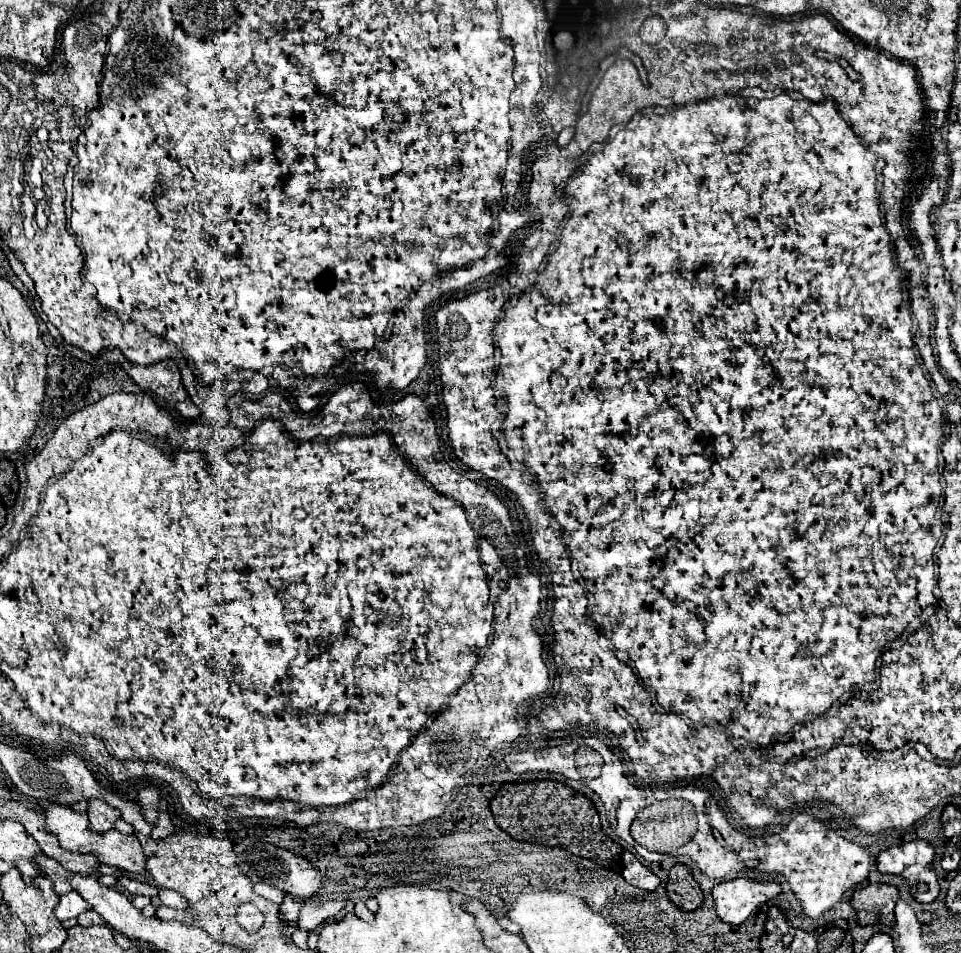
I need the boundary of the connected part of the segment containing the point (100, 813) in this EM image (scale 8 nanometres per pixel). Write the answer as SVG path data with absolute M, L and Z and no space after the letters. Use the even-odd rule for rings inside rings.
M89 799L87 801L87 815L89 815L89 829L95 833L105 833L113 829L113 823L121 817L121 813L113 807L109 807L101 799Z

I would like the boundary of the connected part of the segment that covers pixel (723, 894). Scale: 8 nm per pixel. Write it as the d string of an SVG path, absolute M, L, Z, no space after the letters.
M733 879L713 887L713 907L717 917L729 925L741 925L759 905L775 899L781 893L781 885L771 881Z

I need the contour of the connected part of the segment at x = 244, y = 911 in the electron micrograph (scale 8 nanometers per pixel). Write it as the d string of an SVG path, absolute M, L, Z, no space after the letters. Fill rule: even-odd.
M245 903L245 905L239 907L239 911L237 911L237 921L239 921L239 925L241 925L245 931L253 933L257 927L263 925L263 913L261 913L253 903Z

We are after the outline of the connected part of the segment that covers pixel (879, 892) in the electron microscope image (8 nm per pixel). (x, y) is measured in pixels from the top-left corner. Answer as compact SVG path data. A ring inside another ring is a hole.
M867 885L867 887L859 887L855 889L853 897L851 897L851 905L853 909L857 911L857 925L875 925L875 923L881 923L881 925L893 925L893 907L899 899L899 893L893 885ZM875 907L881 909L881 917L877 917L873 911Z

